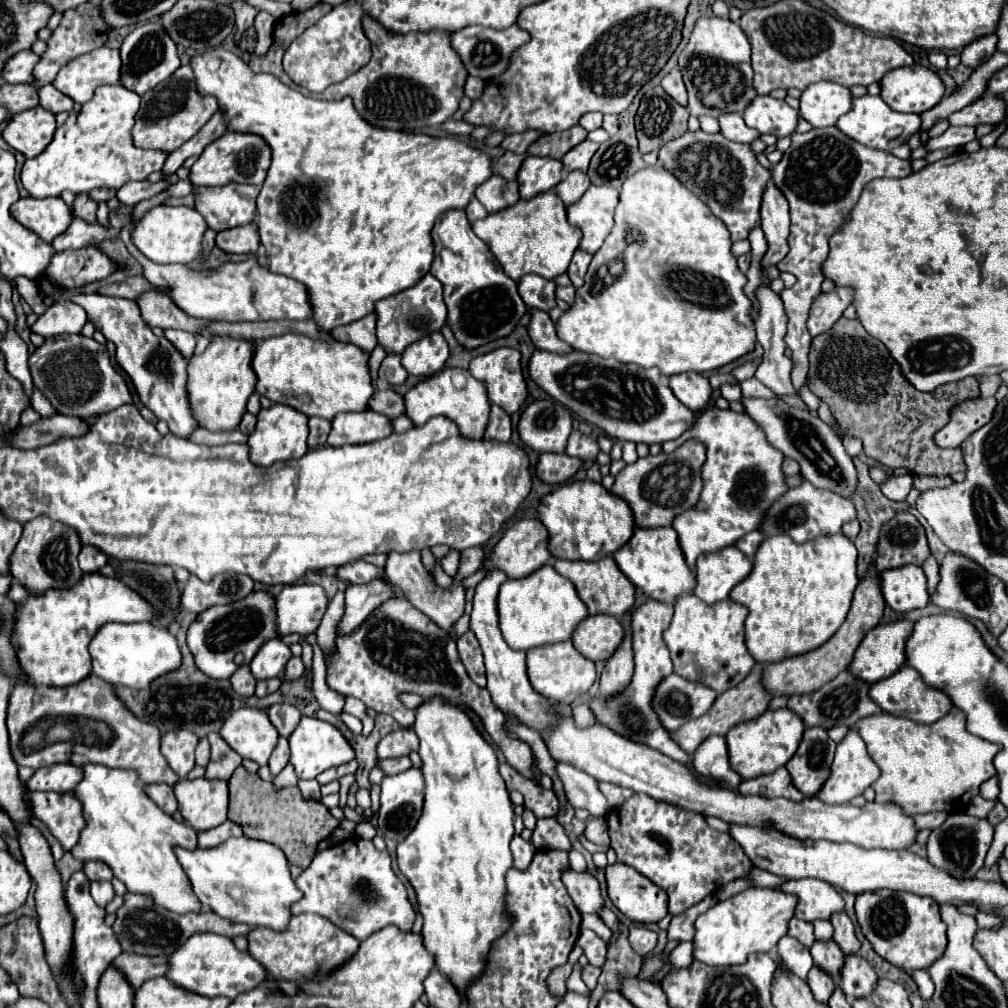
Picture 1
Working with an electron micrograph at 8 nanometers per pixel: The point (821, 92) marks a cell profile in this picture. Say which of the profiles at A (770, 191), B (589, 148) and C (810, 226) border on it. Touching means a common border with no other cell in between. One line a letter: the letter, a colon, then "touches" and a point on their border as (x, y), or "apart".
A: apart
B: apart
C: touches (824, 126)

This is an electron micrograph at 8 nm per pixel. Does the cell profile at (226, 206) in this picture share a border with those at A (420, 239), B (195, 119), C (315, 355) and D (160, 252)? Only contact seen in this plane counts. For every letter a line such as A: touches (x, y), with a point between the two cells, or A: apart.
A: touches (255, 203)
B: apart
C: apart
D: touches (202, 216)

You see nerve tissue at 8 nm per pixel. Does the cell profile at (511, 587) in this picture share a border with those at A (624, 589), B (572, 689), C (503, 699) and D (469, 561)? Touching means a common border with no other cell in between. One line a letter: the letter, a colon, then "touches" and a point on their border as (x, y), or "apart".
A: touches (573, 586)
B: touches (548, 643)
C: touches (499, 621)
D: apart

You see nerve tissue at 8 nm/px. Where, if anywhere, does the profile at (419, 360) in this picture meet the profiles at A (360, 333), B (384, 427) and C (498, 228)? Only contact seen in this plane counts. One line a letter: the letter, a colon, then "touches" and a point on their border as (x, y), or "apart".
A: apart
B: apart
C: apart

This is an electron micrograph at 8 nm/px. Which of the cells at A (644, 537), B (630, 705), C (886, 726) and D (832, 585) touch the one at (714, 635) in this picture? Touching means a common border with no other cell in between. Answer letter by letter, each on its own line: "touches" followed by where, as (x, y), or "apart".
A: touches (681, 595)
B: touches (666, 642)
C: apart
D: touches (744, 627)

